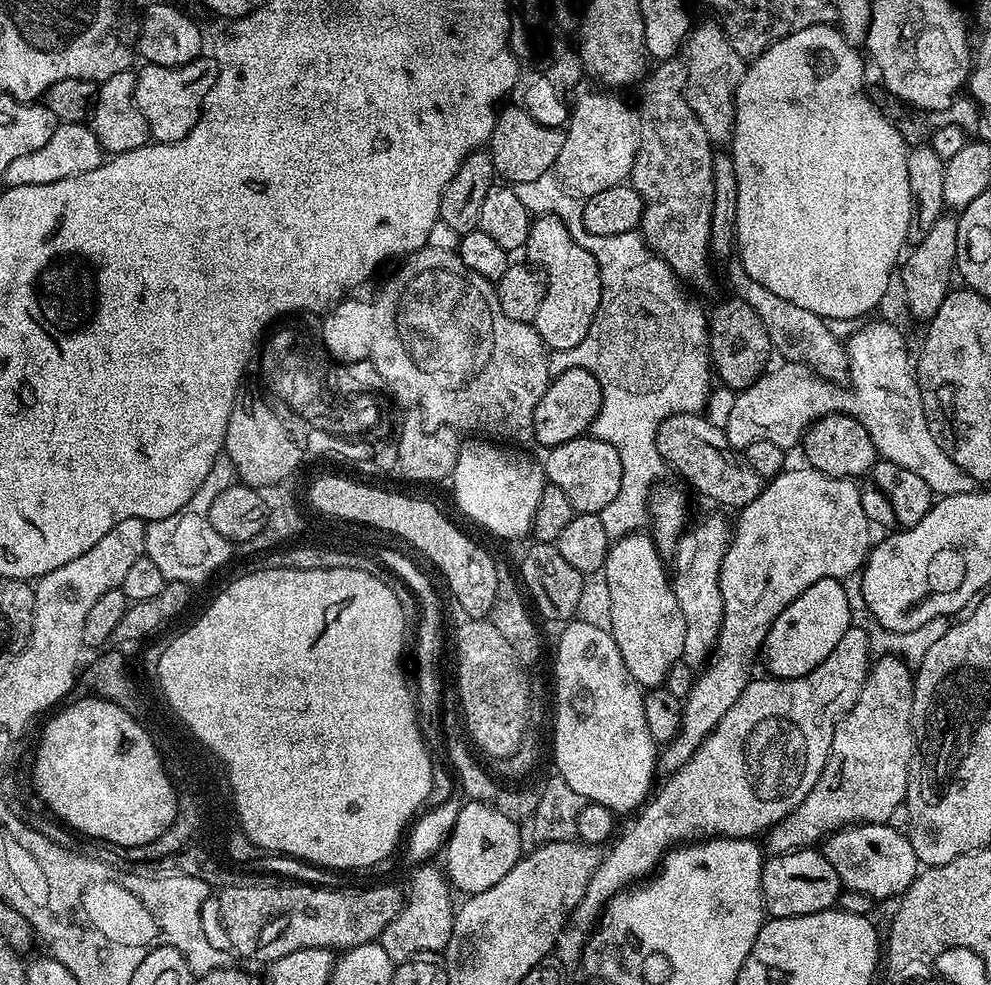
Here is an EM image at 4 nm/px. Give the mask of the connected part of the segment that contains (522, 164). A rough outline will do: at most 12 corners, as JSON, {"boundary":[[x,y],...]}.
{"boundary":[[515,106],[496,117],[495,175],[512,186],[555,169],[563,131]]}

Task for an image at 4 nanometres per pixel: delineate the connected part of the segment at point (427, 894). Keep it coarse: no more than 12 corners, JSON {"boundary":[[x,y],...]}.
{"boundary":[[439,867],[415,869],[404,907],[378,943],[394,962],[443,953],[453,889]]}

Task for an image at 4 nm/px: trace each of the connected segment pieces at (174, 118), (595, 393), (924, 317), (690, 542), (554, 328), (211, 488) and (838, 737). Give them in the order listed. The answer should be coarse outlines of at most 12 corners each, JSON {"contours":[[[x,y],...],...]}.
{"contours":[[[215,59],[177,68],[145,63],[136,104],[157,144],[200,121]],[[585,368],[549,379],[531,439],[544,450],[591,429],[602,390]],[[945,214],[903,257],[909,314],[927,322],[956,272],[958,219]],[[730,524],[680,533],[670,583],[686,618],[683,663],[707,661],[722,626]],[[553,215],[523,251],[548,279],[545,349],[578,346],[602,298],[598,262]],[[222,454],[182,510],[147,525],[165,581],[197,586],[234,548],[210,505],[237,483]],[[871,665],[814,790],[769,853],[886,824],[905,803],[913,669]]]}

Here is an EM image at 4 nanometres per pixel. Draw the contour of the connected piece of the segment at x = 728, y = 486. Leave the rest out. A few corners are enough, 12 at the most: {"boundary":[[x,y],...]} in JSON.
{"boundary":[[704,414],[666,418],[658,454],[706,499],[742,509],[762,481]]}

